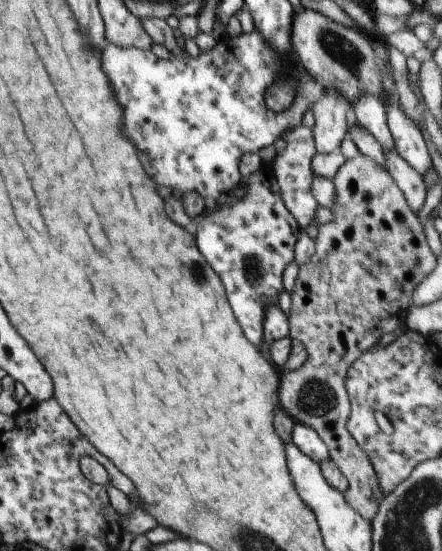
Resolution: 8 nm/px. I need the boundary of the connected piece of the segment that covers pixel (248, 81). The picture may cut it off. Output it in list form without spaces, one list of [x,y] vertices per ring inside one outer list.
[[[253,30],[251,33],[243,32],[236,38],[232,38],[229,35],[227,36],[228,39],[225,39],[225,41],[221,40],[216,43],[215,49],[211,49],[211,51],[207,51],[207,53],[200,51],[195,59],[186,51],[181,55],[179,55],[179,53],[170,53],[171,59],[161,59],[161,57],[155,56],[151,50],[141,51],[141,49],[117,47],[117,45],[111,43],[107,45],[107,47],[103,49],[103,53],[101,53],[101,67],[103,67],[103,71],[105,71],[105,75],[107,75],[109,83],[111,83],[111,89],[113,89],[113,93],[115,93],[117,103],[119,103],[121,109],[123,109],[123,121],[121,121],[123,135],[137,147],[137,157],[139,157],[143,169],[147,171],[147,175],[149,175],[157,185],[163,185],[163,187],[169,187],[169,189],[172,190],[177,189],[177,191],[182,191],[183,194],[187,193],[187,191],[197,191],[199,195],[205,197],[207,202],[214,201],[220,196],[229,194],[240,183],[239,163],[241,163],[241,157],[243,157],[245,153],[259,153],[263,147],[273,145],[285,131],[289,131],[289,127],[299,127],[299,125],[302,124],[303,114],[309,109],[309,103],[307,103],[307,99],[305,99],[305,95],[303,95],[301,91],[303,91],[307,85],[312,88],[318,85],[317,81],[309,75],[309,71],[305,71],[305,67],[302,67],[294,60],[295,81],[297,81],[297,85],[295,85],[295,101],[293,101],[293,105],[291,105],[289,109],[285,109],[285,111],[281,111],[281,113],[271,111],[271,109],[267,107],[267,103],[265,103],[265,91],[275,83],[276,78],[283,75],[283,69],[285,69],[283,61],[275,55],[273,47],[271,47],[269,43],[265,43],[265,39],[261,37],[259,31]]]

